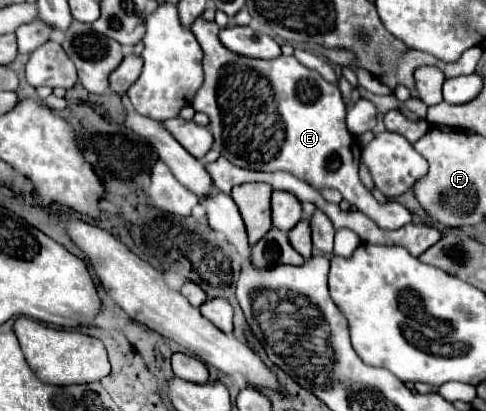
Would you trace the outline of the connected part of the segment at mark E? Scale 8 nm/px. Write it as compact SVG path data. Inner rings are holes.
M197 19L191 31L205 53L205 81L193 99L193 109L209 117L215 147L223 147L221 155L225 159L245 169L289 171L317 189L337 189L345 201L355 205L381 229L399 229L411 223L411 213L401 203L379 203L361 183L359 159L353 155L355 137L345 125L345 103L337 85L301 65L295 57L249 59L229 51L219 41L217 23ZM265 97L273 99L277 107L265 107Z

